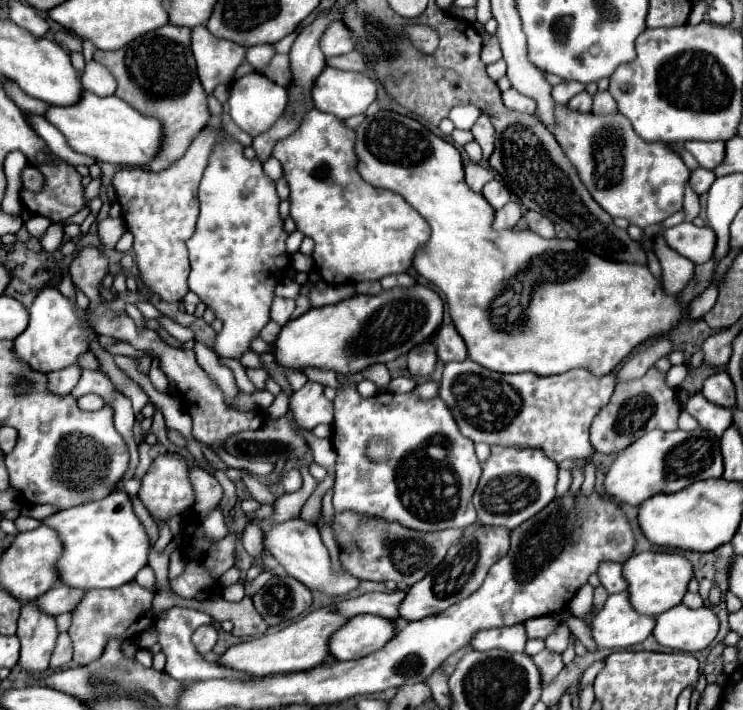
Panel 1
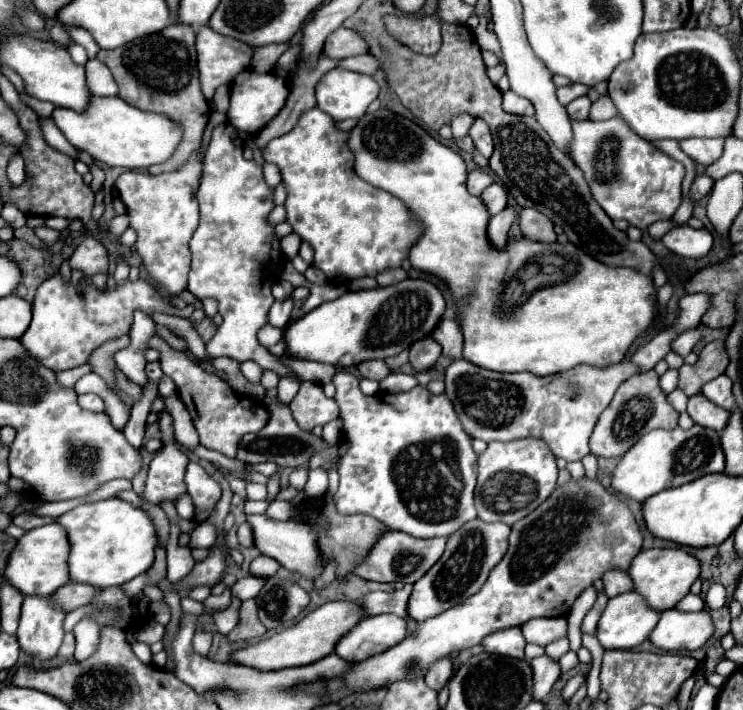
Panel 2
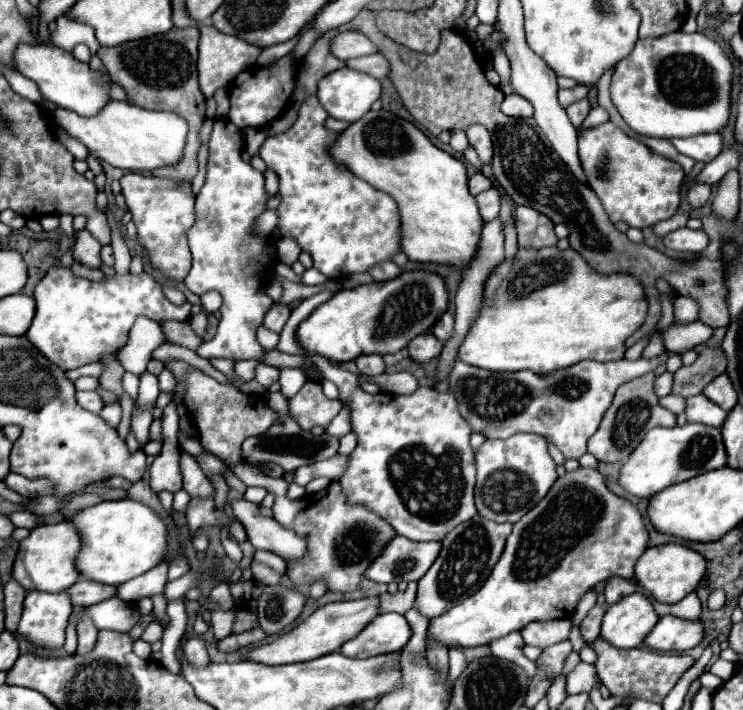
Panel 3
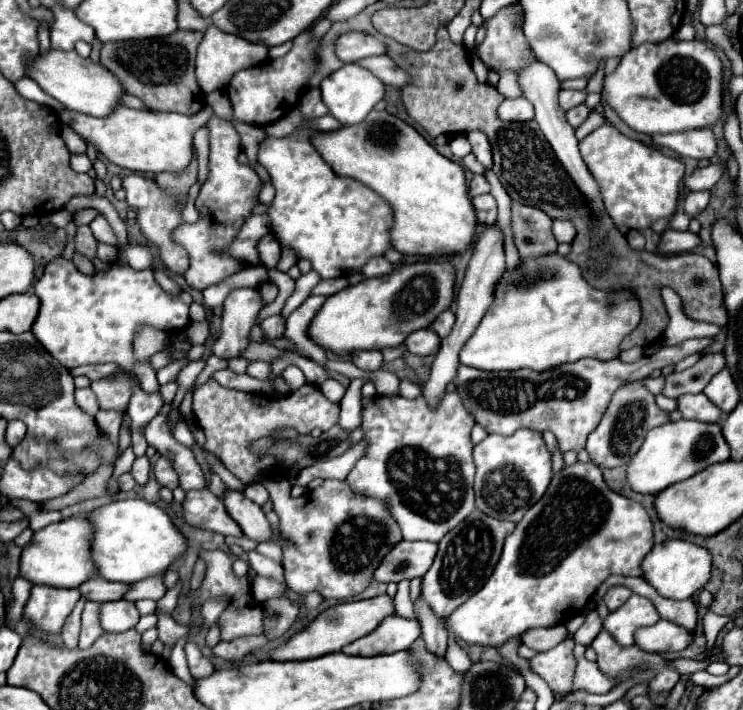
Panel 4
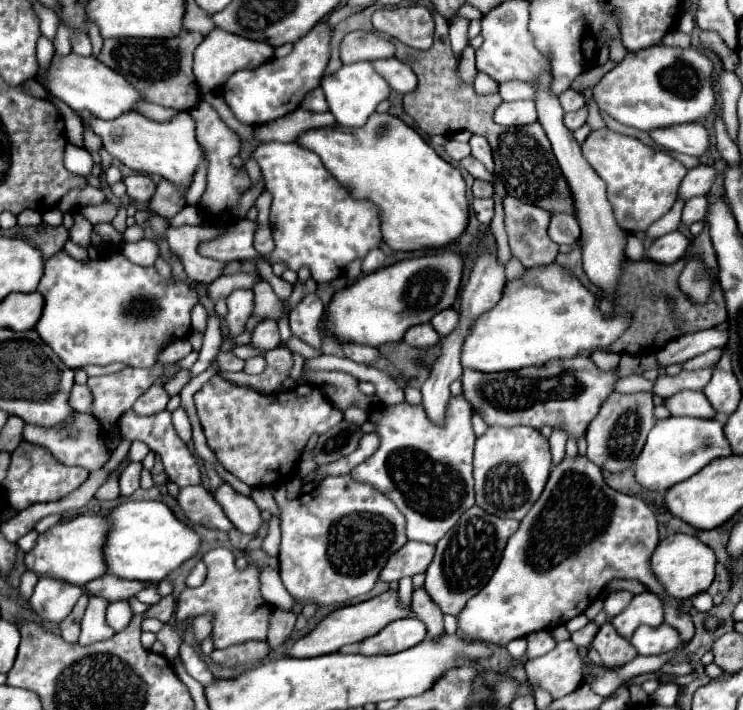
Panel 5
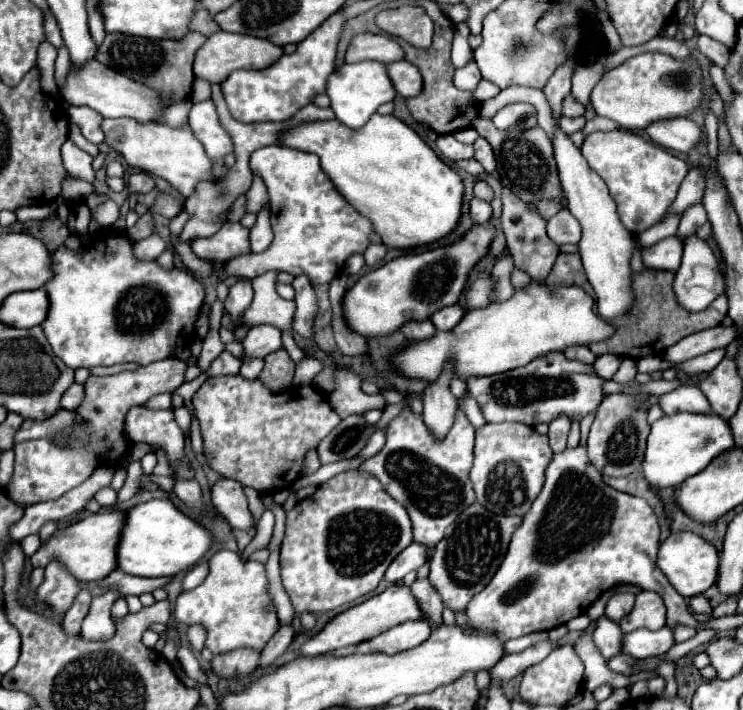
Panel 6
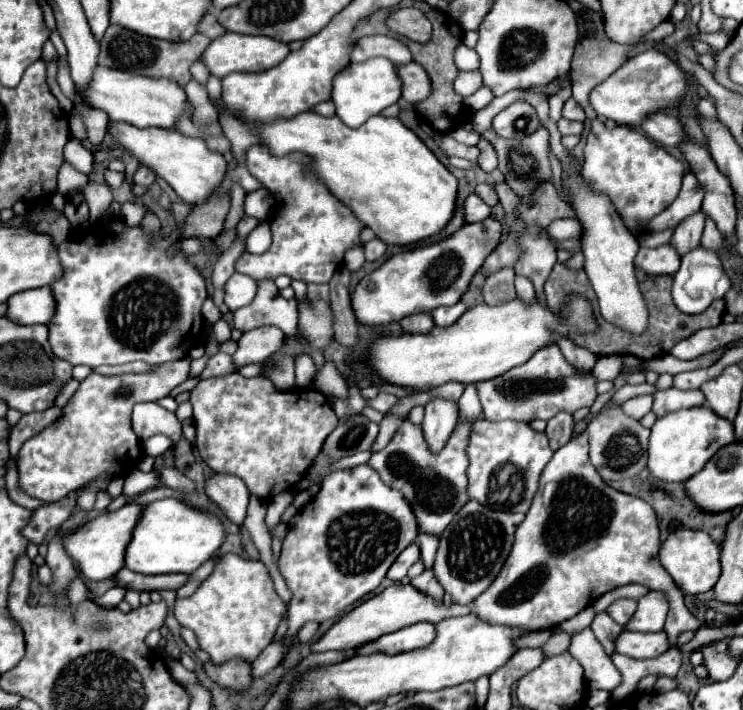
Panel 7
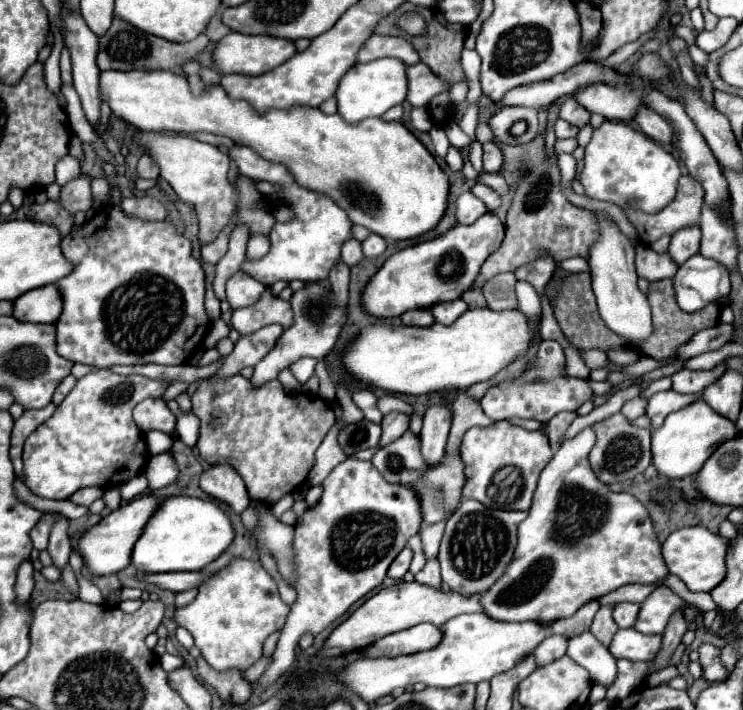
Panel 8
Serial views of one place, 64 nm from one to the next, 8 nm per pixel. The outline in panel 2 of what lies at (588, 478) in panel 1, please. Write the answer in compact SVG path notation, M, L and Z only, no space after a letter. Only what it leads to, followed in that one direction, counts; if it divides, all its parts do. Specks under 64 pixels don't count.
M592 453L588 454L581 460L584 469L585 469L585 475L589 479L594 479L597 476L598 472L598 462L595 455Z

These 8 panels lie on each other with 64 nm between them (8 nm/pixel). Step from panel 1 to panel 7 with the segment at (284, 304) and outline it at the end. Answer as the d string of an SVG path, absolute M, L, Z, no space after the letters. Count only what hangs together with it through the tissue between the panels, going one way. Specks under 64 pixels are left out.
M262 326L250 332L244 332L238 340L238 350L232 354L236 370L246 364L264 362L276 350L280 350L280 338L284 340L284 332L276 326Z

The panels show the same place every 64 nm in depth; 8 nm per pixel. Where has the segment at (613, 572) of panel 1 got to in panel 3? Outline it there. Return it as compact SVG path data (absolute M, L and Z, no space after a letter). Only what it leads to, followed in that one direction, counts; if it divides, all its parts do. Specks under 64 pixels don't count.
M614 576L614 578L608 580L608 586L606 586L606 590L604 590L606 604L612 606L612 604L616 604L616 600L620 600L620 598L624 598L624 596L630 596L632 592L636 592L636 586L634 586L634 584L630 584L630 582L624 580L624 578Z

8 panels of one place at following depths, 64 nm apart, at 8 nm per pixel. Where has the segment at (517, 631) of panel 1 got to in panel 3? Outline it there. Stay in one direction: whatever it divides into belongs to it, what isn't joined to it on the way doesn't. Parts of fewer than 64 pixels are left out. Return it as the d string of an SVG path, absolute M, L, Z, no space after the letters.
M512 632L504 638L498 638L496 642L490 644L492 648L492 654L496 658L502 658L502 660L508 660L508 662L514 662L518 664L520 668L524 668L526 676L532 680L532 676L536 676L536 664L530 662L524 654L522 654L522 648L524 648L524 640L520 634Z

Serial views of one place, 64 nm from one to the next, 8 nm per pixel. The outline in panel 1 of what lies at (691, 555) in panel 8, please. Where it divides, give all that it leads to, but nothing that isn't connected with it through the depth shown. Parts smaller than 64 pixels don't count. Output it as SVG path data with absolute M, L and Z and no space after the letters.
M642 552L642 554L634 554L624 564L624 578L630 584L628 594L630 594L632 606L640 614L658 616L658 614L666 612L672 606L682 602L682 598L684 598L684 594L688 590L688 582L694 578L694 568L692 568L692 562L682 554L674 554L674 552Z

